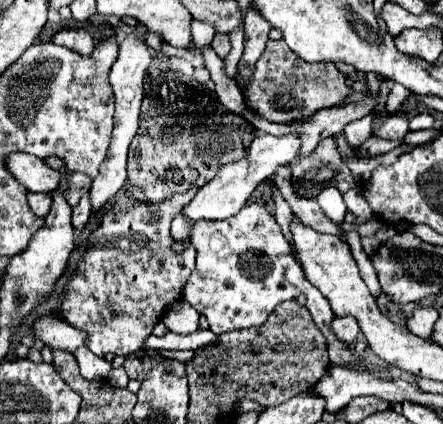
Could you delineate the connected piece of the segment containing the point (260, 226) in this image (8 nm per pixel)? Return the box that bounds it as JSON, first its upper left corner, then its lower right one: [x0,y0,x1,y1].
[172,200,364,368]

